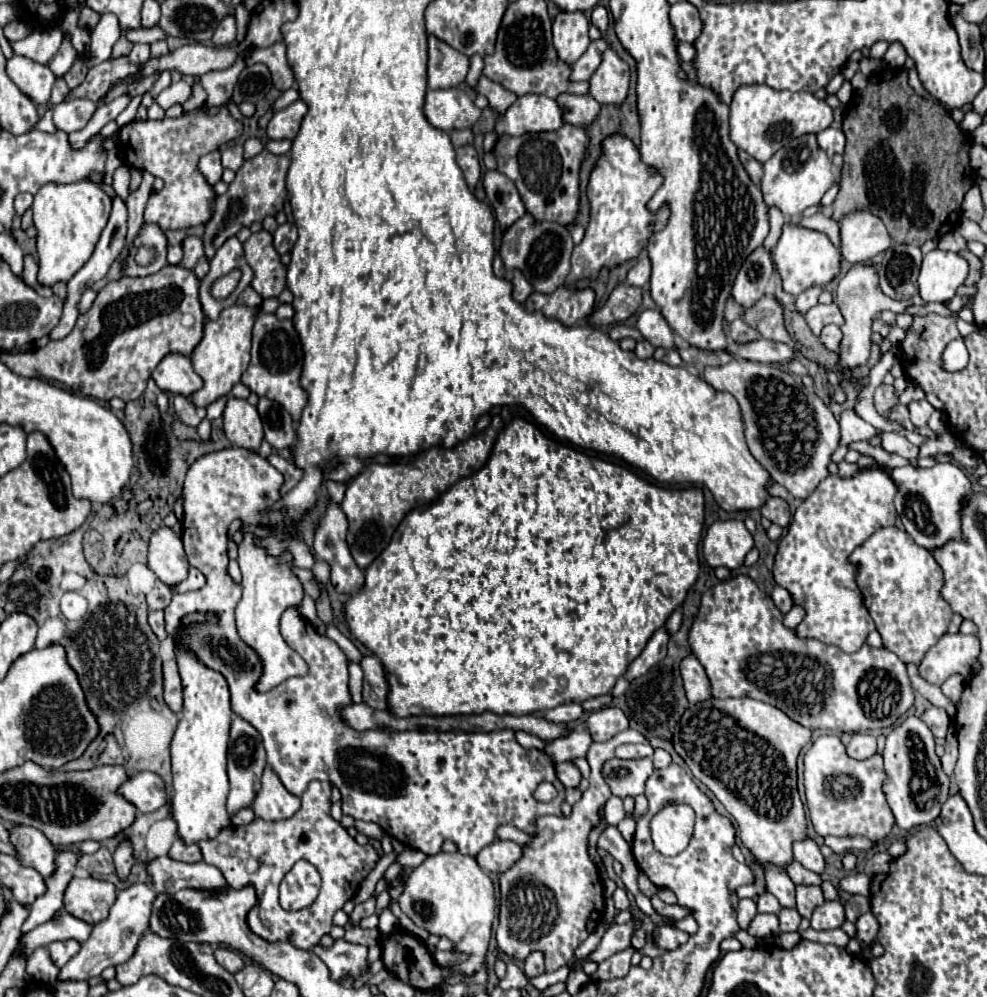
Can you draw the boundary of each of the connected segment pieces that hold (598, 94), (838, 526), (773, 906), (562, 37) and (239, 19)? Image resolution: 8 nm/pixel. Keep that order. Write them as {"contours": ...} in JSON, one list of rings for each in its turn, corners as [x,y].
{"contours":[[[[607,47],[603,51],[603,61],[589,79],[589,93],[599,103],[621,105],[629,89],[629,67],[617,57],[617,53]]],[[[873,465],[859,469],[857,475],[847,479],[839,475],[825,477],[797,507],[793,523],[779,541],[773,563],[775,583],[791,593],[793,605],[805,609],[803,621],[793,629],[797,637],[819,639],[853,653],[861,649],[867,635],[875,629],[857,587],[859,567],[849,561],[849,555],[875,531],[895,525],[895,493],[897,485],[891,475],[883,467]]],[[[765,893],[757,901],[757,911],[759,913],[775,913],[777,915],[781,911],[781,907],[779,907],[779,901],[771,893]]],[[[561,11],[553,21],[553,45],[557,55],[567,65],[573,65],[589,47],[591,39],[587,37],[589,21],[583,13],[565,13]]],[[[239,4],[235,7],[235,17],[237,26],[236,41],[238,43],[241,42],[246,35],[250,16],[251,13],[247,11],[242,4]]]]}

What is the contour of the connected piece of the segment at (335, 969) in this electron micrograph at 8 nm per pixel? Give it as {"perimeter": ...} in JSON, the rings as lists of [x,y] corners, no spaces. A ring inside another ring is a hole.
{"perimeter":[[[335,939],[331,947],[315,945],[313,953],[327,965],[333,981],[339,981],[343,975],[359,977],[367,971],[367,947]]]}

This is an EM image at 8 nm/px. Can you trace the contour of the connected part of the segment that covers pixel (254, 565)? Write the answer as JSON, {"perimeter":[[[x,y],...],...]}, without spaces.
{"perimeter":[[[243,533],[237,561],[243,573],[243,581],[241,581],[243,597],[235,609],[237,633],[257,653],[257,657],[263,663],[263,673],[255,685],[255,691],[263,693],[289,677],[303,677],[309,673],[309,667],[303,661],[303,657],[285,643],[279,631],[279,619],[283,611],[289,607],[299,607],[305,597],[305,591],[303,591],[303,583],[293,573],[293,555],[289,551],[283,551],[279,557],[269,555],[265,547],[255,545],[253,533]]]}

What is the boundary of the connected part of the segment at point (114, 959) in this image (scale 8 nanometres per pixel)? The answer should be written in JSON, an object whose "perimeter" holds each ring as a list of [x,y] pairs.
{"perimeter":[[[135,883],[129,889],[123,889],[113,903],[109,917],[97,925],[93,925],[91,937],[81,943],[81,951],[59,971],[59,981],[87,981],[95,975],[101,975],[109,965],[125,963],[139,943],[139,939],[147,933],[147,919],[151,917],[151,903],[155,901],[155,893],[151,887],[143,883]]]}

